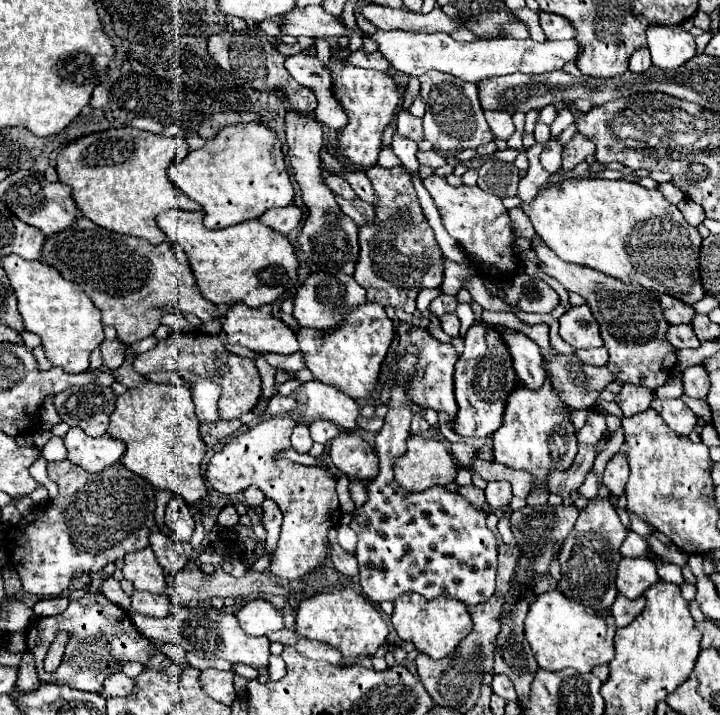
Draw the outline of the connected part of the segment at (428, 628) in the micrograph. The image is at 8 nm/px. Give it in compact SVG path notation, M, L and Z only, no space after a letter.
M404 594L394 602L394 630L404 642L412 642L418 652L440 660L456 650L460 640L468 636L472 620L468 618L466 604L454 598L440 596L436 600L426 600L420 594Z

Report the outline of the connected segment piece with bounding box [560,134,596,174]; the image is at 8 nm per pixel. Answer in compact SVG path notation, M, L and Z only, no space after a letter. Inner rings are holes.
M574 134L574 138L564 146L560 170L564 174L572 172L576 164L584 162L588 156L594 156L594 152L596 152L596 148L594 148L594 144L588 138L584 138L582 134Z

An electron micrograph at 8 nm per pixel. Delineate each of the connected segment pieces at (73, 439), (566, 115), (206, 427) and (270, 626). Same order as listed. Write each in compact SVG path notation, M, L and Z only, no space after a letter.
M70 428L64 436L68 448L68 460L82 466L86 472L102 472L104 468L116 464L126 452L126 444L112 438L92 438L84 434L82 428Z
M554 102L554 106L558 108L558 118L550 124L550 132L552 132L552 138L558 138L558 134L562 130L566 130L576 118L572 116L572 112L562 104L562 102Z
M220 420L216 424L200 424L200 434L202 434L202 440L206 442L206 446L212 448L218 442L226 440L228 436L232 436L234 432L238 432L240 426L242 426L240 420Z
M252 600L236 614L240 626L250 636L264 636L284 628L284 618L268 600Z

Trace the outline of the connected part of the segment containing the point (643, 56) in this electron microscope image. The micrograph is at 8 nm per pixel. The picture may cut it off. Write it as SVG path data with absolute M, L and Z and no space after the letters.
M646 46L638 48L638 50L630 56L630 70L632 70L632 72L646 72L650 66L652 66L652 60L650 60L650 52L648 52Z

